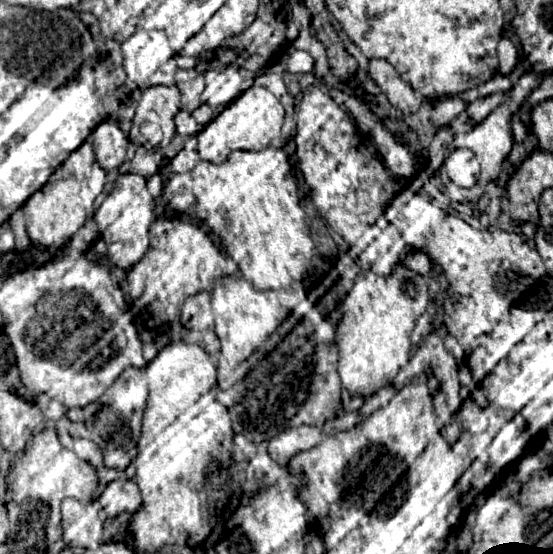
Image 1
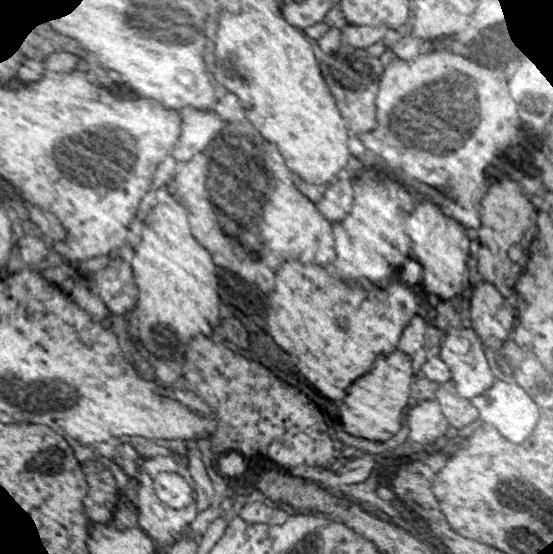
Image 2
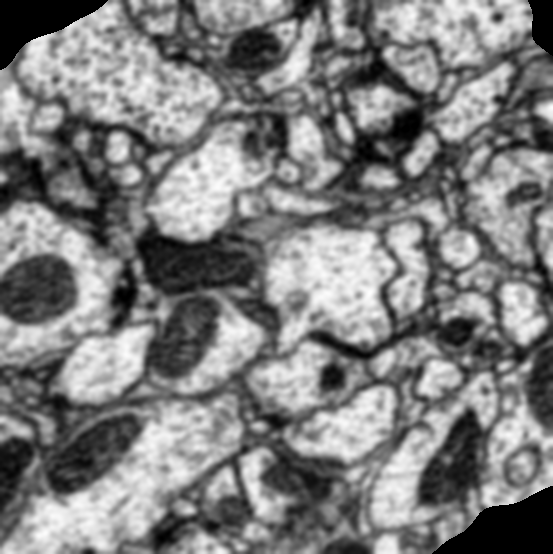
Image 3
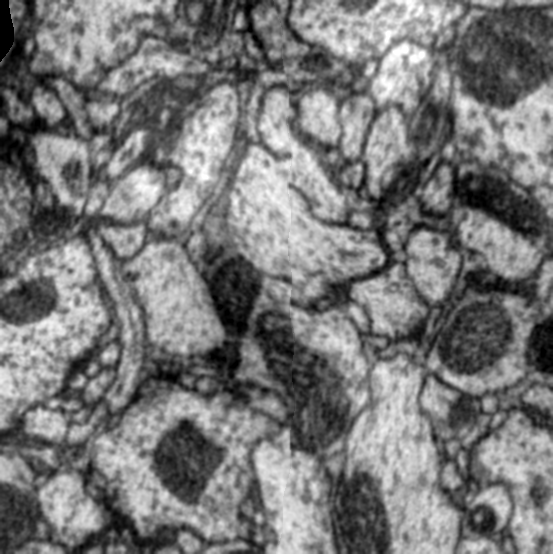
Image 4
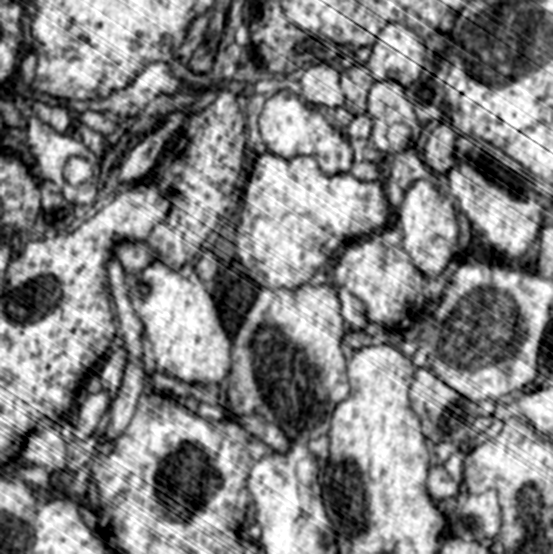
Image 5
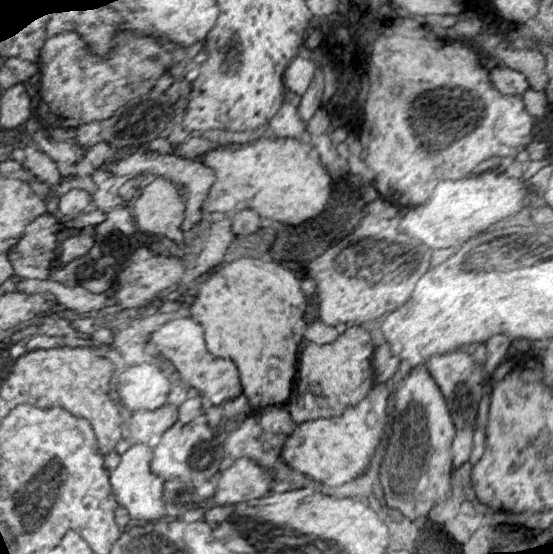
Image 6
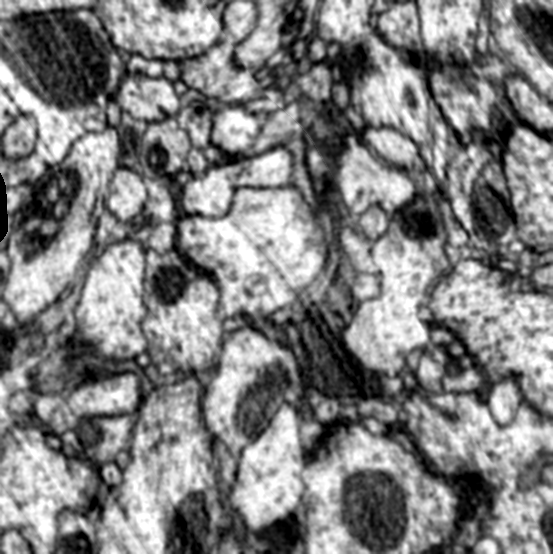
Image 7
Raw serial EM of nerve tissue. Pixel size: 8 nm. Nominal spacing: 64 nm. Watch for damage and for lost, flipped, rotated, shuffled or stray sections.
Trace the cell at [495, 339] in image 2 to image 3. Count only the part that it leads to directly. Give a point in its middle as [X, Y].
[437, 376]

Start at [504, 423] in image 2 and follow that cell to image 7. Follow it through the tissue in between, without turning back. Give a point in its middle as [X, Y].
[144, 97]

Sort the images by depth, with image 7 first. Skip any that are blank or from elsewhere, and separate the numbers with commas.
7, 3, 6, 4, 5, 1, 2

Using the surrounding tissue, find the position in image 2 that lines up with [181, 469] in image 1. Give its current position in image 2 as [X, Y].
[273, 61]

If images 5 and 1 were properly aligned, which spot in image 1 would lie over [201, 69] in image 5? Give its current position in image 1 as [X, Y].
[334, 64]

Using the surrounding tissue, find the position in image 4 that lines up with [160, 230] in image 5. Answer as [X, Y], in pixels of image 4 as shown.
[150, 214]

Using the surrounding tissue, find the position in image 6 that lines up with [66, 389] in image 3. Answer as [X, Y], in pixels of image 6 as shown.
[490, 199]

